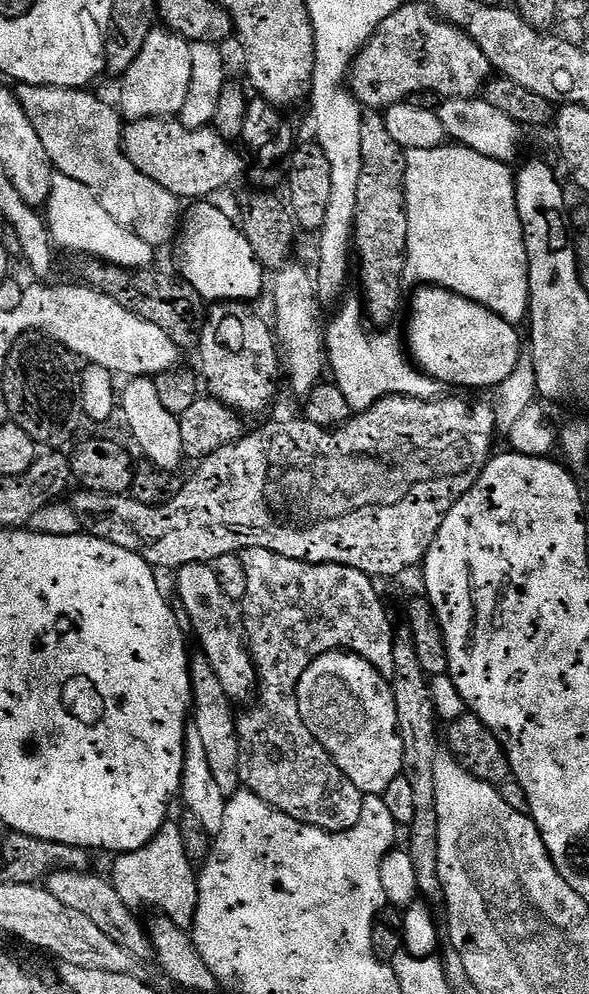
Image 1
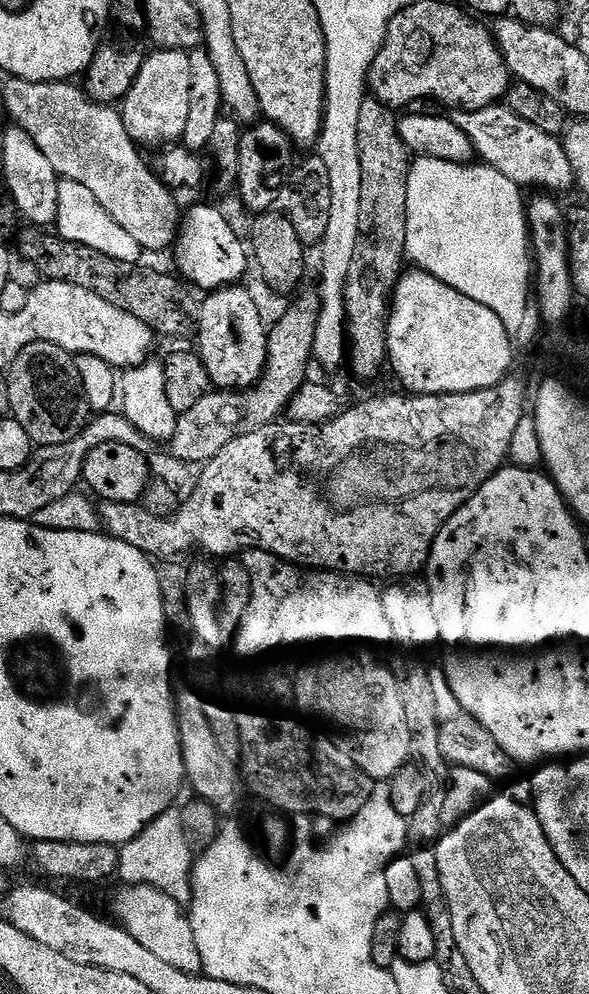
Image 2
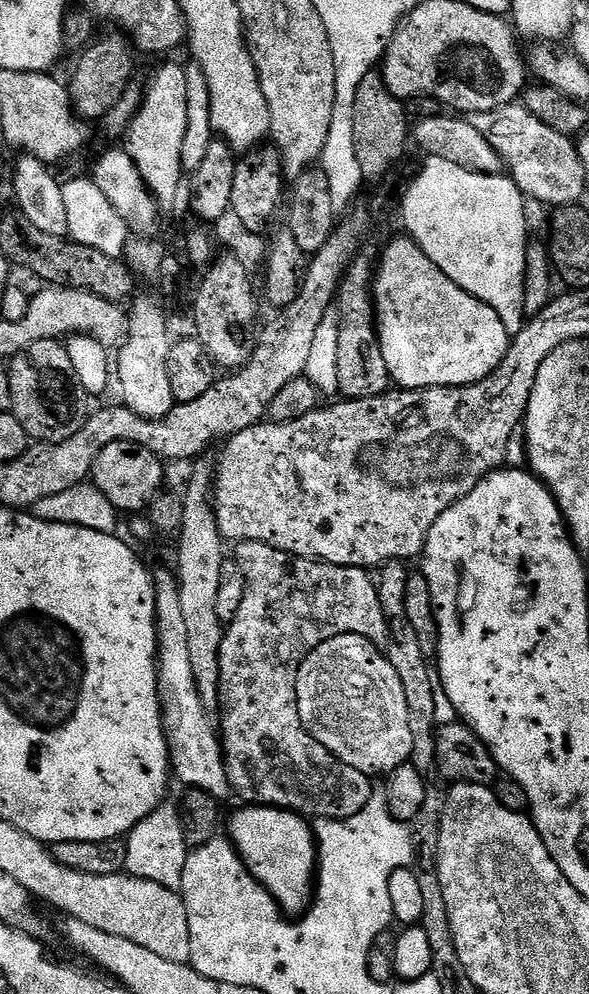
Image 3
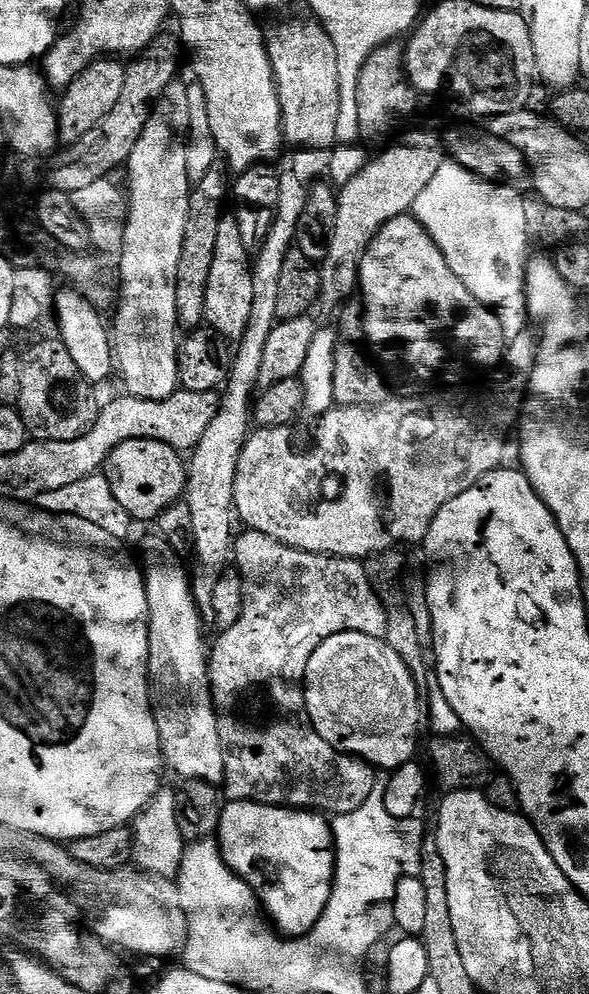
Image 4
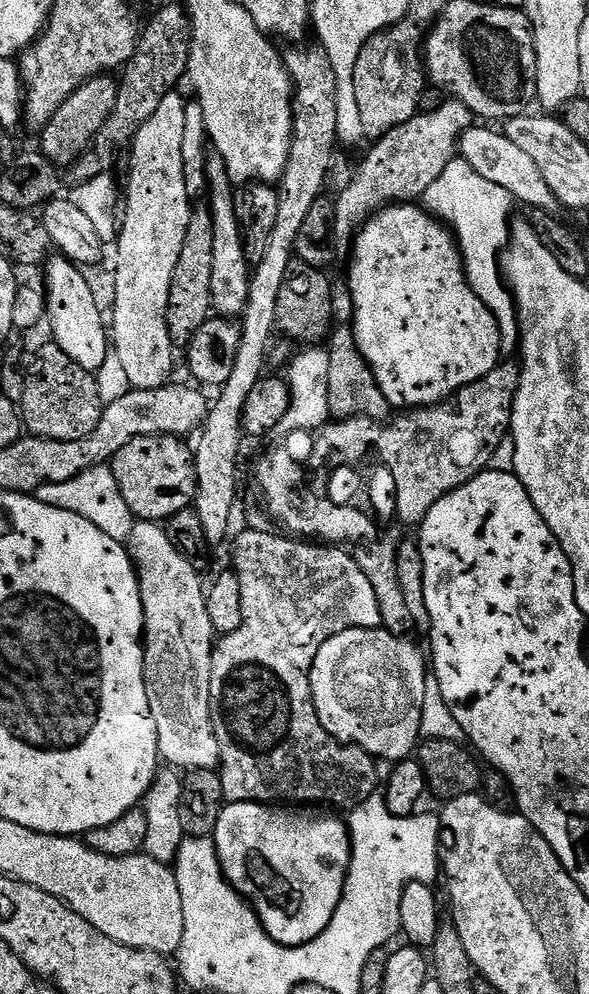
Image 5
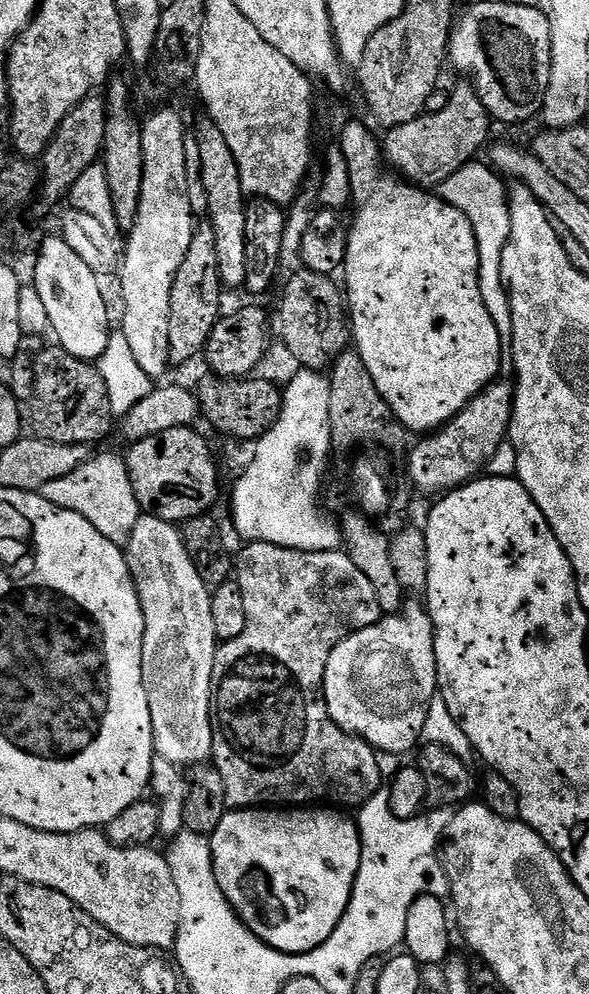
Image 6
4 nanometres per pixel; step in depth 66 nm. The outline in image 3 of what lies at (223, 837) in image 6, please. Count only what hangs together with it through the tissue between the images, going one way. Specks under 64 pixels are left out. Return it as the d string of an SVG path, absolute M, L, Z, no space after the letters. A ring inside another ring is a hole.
M244 806L232 816L226 829L252 877L274 897L285 913L300 914L314 896L314 877L318 871L318 845L305 817L283 808Z

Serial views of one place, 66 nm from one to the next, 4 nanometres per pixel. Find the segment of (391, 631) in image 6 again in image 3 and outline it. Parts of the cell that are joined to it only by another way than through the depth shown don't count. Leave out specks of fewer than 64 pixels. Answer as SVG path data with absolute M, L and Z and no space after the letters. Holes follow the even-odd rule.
M346 634L345 636L335 636L319 644L302 662L302 666L298 670L296 689L298 690L298 714L302 718L302 726L315 740L322 742L322 746L326 746L326 750L330 750L335 756L340 757L342 762L346 762L346 766L354 766L354 770L367 772L369 777L377 778L376 776L383 777L398 766L411 761L412 739L410 738L410 713L406 710L406 690L402 690L402 681L398 678L394 666L390 666L387 655L366 637Z

